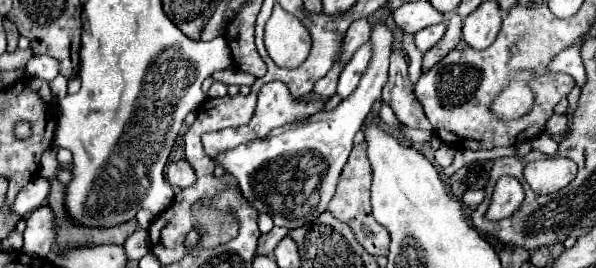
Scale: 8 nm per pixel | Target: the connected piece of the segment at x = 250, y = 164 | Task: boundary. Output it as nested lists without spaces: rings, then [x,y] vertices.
[[[384,22],[372,24],[370,64],[364,70],[358,88],[346,100],[342,100],[330,112],[318,112],[310,116],[310,120],[306,120],[304,124],[288,124],[280,128],[278,136],[276,130],[272,130],[272,134],[262,140],[252,140],[238,148],[226,150],[224,154],[218,154],[214,158],[214,162],[222,166],[224,172],[232,174],[238,180],[242,194],[248,198],[250,206],[254,206],[258,212],[270,214],[276,226],[284,228],[304,226],[316,220],[328,208],[328,202],[336,192],[340,172],[354,146],[354,134],[362,128],[364,118],[372,110],[374,102],[382,101],[379,117],[386,124],[400,125],[402,134],[412,143],[429,142],[432,138],[433,134],[430,131],[410,129],[400,124],[392,108],[382,100],[382,88],[384,82],[388,80],[392,42],[394,34]]]

